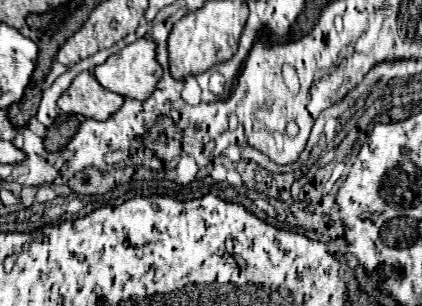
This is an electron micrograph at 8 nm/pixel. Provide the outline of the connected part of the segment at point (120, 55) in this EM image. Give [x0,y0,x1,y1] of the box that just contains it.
[94,37,162,101]

